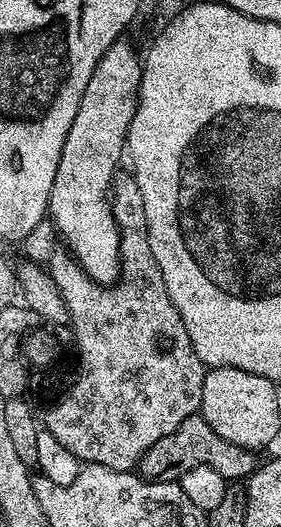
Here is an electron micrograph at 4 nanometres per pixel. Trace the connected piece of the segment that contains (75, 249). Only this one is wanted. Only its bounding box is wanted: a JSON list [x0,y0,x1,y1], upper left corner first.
[48,37,143,285]

